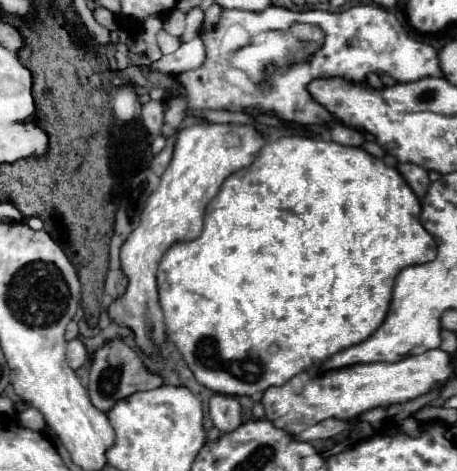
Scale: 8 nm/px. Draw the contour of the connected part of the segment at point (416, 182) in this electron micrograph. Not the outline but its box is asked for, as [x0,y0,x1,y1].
[397,163,431,199]

